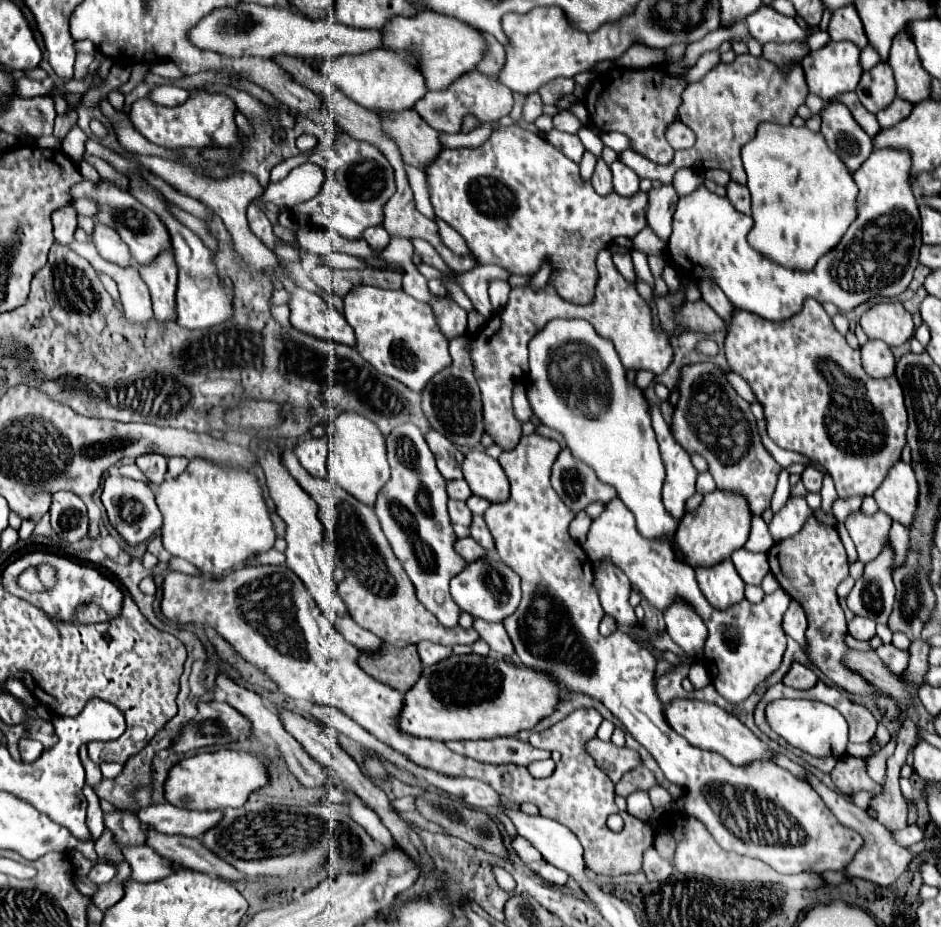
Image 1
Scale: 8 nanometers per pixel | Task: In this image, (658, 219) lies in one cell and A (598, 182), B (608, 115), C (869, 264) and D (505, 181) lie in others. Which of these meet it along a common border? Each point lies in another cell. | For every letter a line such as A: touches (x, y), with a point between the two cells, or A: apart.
A: apart
B: apart
C: touches (672, 218)
D: touches (646, 210)

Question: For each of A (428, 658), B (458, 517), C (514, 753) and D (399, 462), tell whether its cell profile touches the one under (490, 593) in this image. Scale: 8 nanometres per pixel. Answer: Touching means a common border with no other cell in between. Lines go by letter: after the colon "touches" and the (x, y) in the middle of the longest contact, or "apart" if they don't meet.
A: apart
B: apart
C: apart
D: touches (449, 589)

